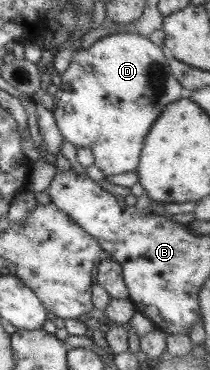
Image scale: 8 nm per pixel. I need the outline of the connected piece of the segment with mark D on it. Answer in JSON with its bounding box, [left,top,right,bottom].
[51,32,185,175]

